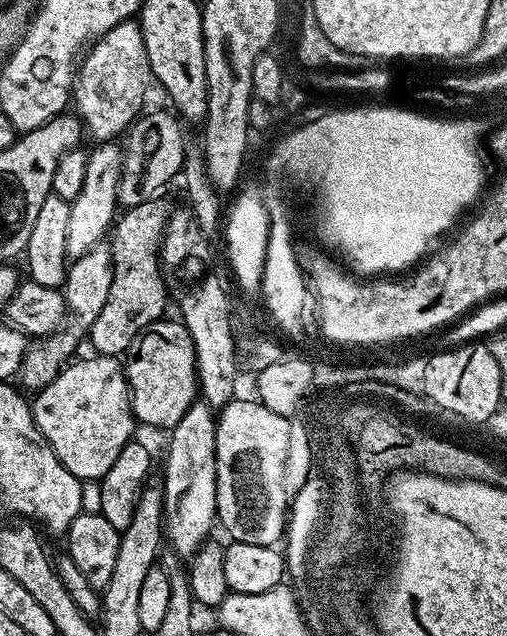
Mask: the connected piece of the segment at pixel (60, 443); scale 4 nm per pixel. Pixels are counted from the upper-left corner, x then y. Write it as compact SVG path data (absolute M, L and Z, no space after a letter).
M90 354L87 360L77 360L67 363L48 386L37 389L35 396L38 397L32 400L34 421L40 434L44 434L52 446L56 458L71 474L83 482L98 482L104 474L108 474L120 450L131 443L133 436L130 435L136 429L136 421L134 413L130 411L130 388L126 385L123 361L117 356L97 354Z

